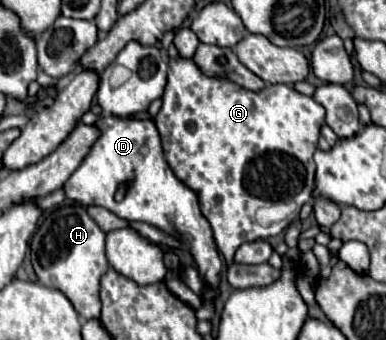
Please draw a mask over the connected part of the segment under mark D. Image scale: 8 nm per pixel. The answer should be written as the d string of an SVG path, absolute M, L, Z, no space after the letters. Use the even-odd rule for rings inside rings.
M102 115L96 125L100 129L100 139L92 145L82 165L64 183L66 197L84 207L98 205L120 219L144 221L172 233L194 255L202 283L208 285L208 289L220 289L222 261L214 245L212 229L200 213L196 193L168 167L156 125L152 121L130 121L114 115ZM120 187L126 187L126 195L122 201L116 201L114 195Z

